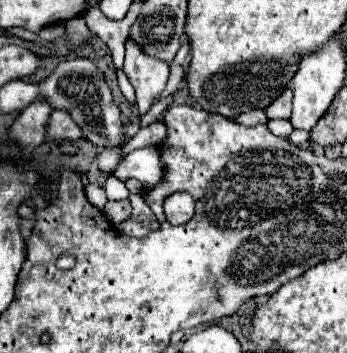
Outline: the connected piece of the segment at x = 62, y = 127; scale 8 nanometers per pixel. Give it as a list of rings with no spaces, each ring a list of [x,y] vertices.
[[[56,109],[50,117],[50,123],[48,123],[48,135],[52,139],[80,139],[82,133],[80,133],[80,127],[70,119],[68,111],[62,111],[62,109]]]

